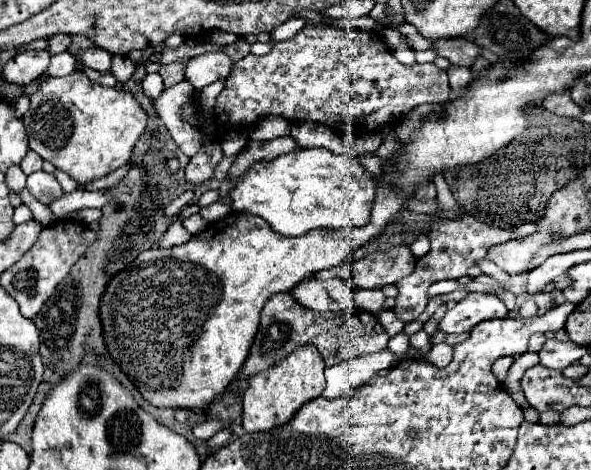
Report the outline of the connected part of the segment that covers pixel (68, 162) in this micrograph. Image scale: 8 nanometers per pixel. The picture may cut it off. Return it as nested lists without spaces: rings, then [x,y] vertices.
[[[80,71],[66,77],[52,77],[42,83],[38,91],[42,93],[42,99],[38,95],[30,97],[30,109],[22,121],[30,149],[42,159],[48,159],[80,185],[104,177],[130,161],[132,149],[148,123],[148,115],[136,101],[134,93],[116,87],[102,87]]]

